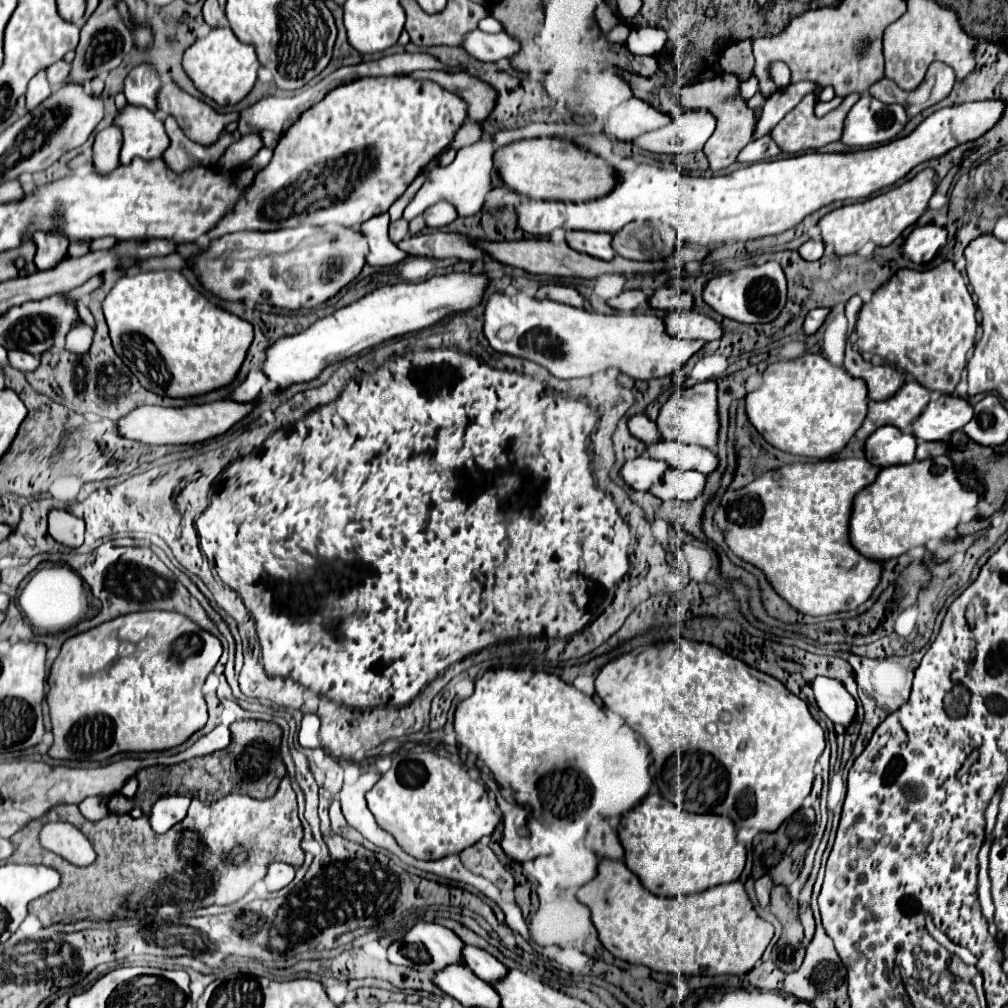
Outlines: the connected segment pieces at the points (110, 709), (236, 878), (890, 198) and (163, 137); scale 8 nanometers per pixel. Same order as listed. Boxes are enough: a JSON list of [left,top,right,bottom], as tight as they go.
[[48,611,222,763],[8,777,304,927],[818,169,936,255],[114,105,170,163]]

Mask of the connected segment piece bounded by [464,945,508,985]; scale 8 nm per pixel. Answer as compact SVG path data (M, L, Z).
M472 945L464 947L464 963L474 971L474 975L478 975L482 981L486 981L490 985L498 983L508 973L508 969L496 957L492 957L484 949L478 949Z

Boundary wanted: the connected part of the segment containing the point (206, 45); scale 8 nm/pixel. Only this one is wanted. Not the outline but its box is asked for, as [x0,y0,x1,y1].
[182,27,260,105]

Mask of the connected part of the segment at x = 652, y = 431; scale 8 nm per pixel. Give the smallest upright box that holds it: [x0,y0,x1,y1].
[628,413,660,443]

